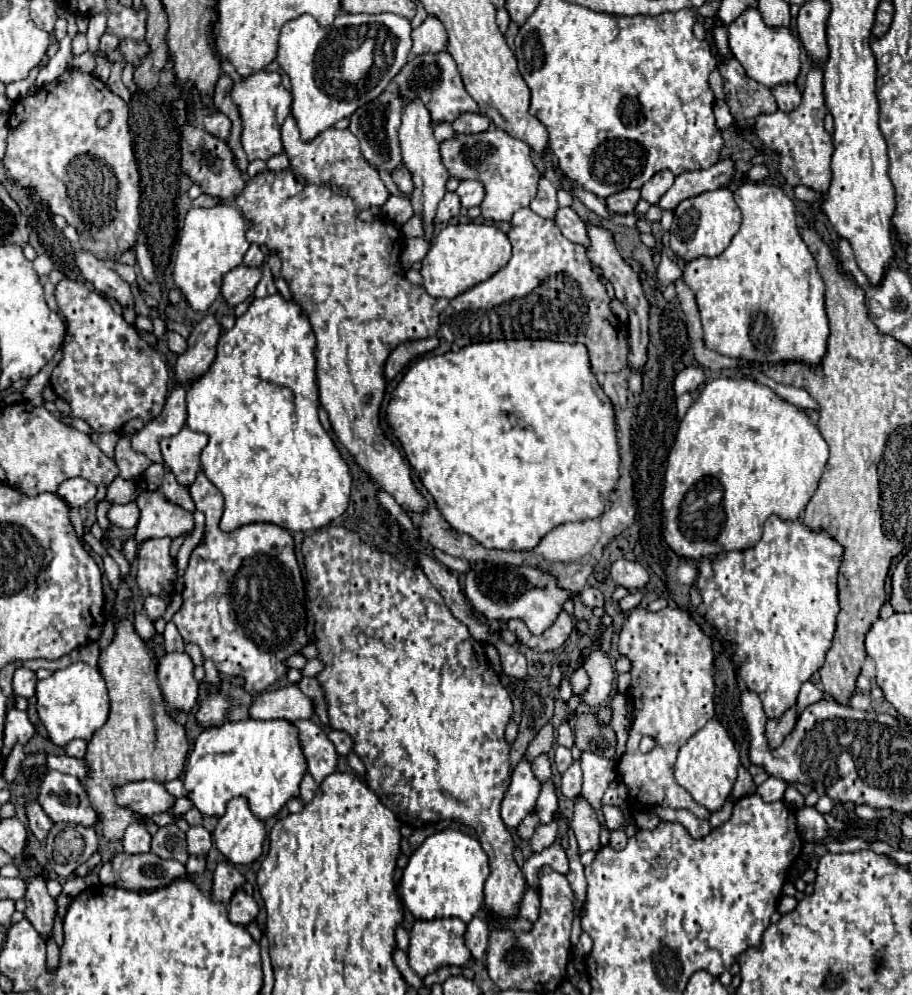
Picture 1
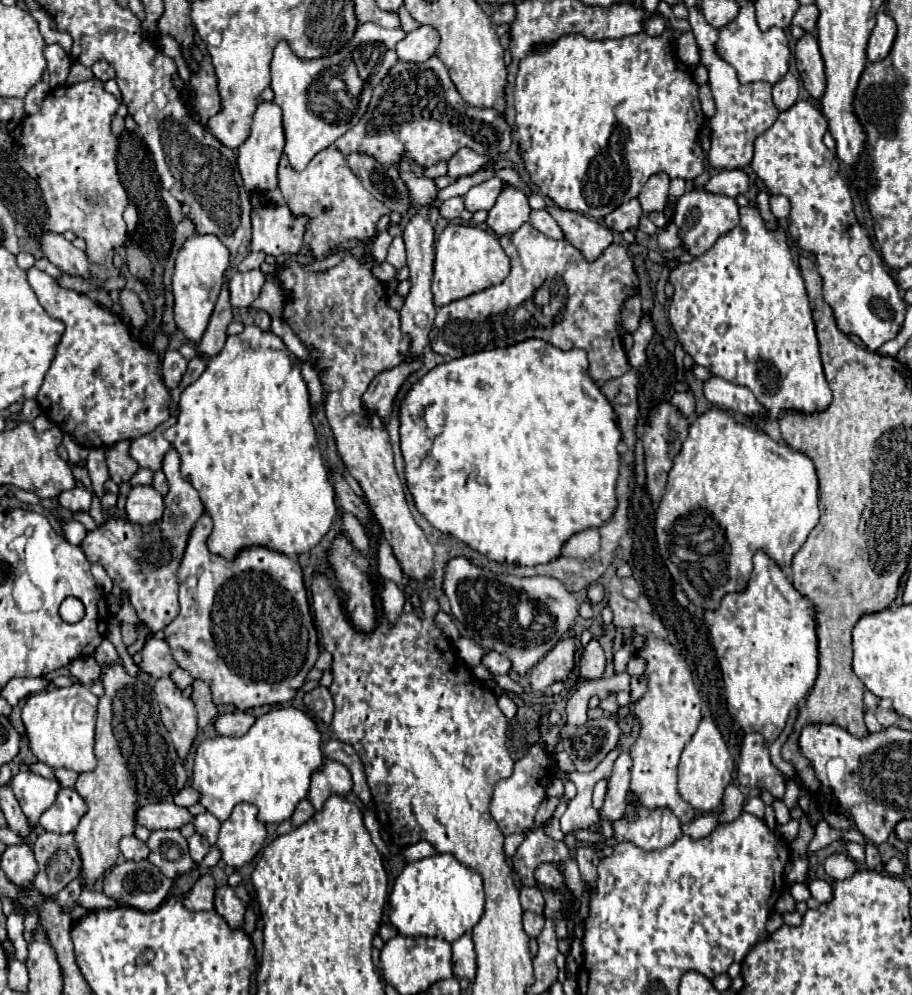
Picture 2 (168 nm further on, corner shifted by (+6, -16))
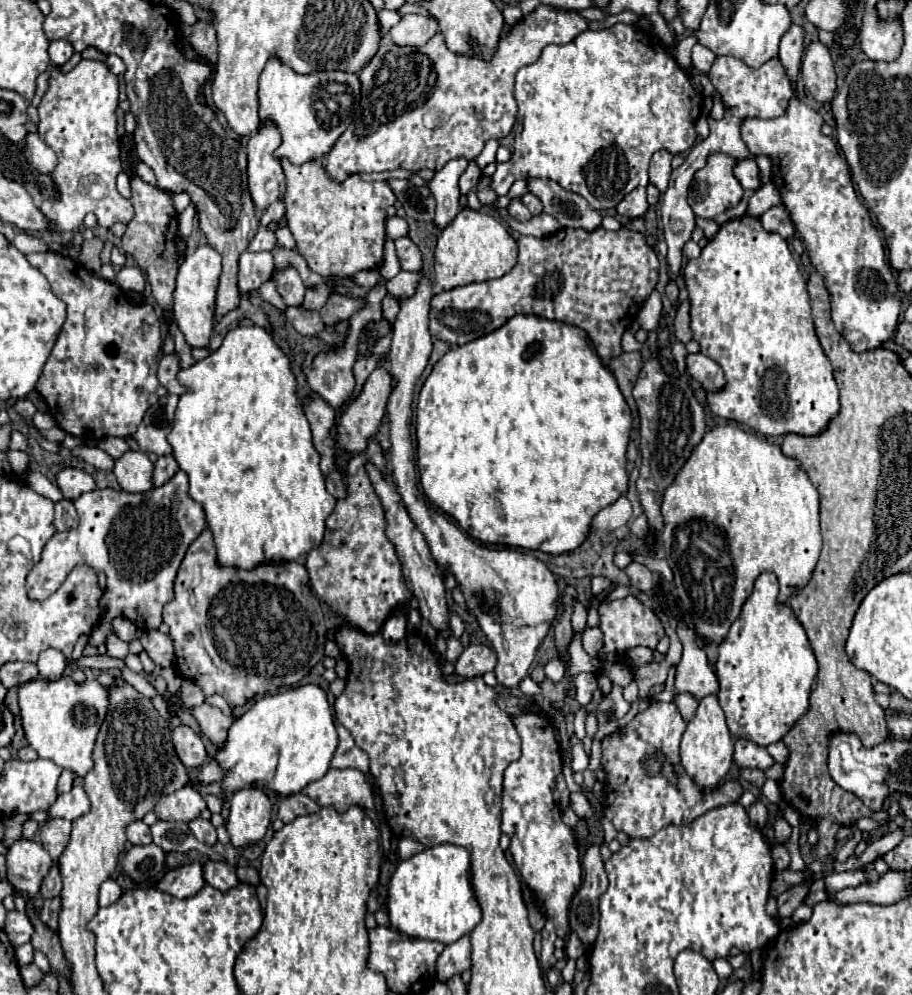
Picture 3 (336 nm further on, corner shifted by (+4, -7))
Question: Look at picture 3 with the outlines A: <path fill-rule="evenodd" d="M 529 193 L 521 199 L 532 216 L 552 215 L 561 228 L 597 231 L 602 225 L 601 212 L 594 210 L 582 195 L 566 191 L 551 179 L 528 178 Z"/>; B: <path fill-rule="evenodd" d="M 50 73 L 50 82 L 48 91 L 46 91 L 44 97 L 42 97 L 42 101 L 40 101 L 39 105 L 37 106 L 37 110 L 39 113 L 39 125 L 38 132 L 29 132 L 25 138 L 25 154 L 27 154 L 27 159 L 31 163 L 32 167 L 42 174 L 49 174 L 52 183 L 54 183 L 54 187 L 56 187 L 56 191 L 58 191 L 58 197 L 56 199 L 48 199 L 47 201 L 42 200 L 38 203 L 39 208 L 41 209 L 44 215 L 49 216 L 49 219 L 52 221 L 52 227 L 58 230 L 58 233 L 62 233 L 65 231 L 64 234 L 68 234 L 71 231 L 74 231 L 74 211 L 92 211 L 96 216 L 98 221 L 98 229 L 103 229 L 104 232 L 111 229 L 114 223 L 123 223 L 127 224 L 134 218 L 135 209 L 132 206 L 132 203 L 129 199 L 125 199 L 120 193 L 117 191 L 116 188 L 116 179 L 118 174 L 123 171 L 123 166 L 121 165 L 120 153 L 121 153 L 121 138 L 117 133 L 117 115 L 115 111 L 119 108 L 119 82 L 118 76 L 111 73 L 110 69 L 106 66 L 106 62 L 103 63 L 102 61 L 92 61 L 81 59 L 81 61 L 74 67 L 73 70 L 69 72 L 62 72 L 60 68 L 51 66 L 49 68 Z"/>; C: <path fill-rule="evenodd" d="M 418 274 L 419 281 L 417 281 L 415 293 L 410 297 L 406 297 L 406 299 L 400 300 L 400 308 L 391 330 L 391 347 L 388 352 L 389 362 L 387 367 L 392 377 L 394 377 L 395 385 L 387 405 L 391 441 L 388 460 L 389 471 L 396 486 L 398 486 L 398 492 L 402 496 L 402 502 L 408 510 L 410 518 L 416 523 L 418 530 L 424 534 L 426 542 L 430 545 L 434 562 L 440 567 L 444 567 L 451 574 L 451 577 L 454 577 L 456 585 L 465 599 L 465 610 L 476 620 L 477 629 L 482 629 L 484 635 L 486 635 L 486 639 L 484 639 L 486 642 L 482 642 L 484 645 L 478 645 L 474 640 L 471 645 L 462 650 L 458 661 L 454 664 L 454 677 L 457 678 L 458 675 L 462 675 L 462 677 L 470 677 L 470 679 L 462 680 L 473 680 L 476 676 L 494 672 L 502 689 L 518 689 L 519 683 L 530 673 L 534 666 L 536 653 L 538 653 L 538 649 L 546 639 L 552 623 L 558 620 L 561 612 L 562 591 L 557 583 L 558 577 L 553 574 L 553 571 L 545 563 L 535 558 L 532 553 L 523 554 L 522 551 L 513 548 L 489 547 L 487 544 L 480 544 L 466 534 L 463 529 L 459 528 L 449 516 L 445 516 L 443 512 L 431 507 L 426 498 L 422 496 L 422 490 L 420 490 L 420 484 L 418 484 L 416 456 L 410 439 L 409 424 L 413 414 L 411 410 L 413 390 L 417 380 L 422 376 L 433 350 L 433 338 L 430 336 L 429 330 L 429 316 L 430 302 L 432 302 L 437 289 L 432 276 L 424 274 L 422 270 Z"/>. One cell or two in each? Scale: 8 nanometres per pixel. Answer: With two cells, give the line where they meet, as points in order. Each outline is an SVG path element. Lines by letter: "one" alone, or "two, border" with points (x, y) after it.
A: two, border (529, 193), (531, 192), (541, 202), (543, 212)
B: two, border (38, 132), (39, 138), (53, 152), (56, 158), (55, 165), (49, 174)
C: two, border (485, 642), (489, 644), (497, 657), (497, 663), (493, 671)

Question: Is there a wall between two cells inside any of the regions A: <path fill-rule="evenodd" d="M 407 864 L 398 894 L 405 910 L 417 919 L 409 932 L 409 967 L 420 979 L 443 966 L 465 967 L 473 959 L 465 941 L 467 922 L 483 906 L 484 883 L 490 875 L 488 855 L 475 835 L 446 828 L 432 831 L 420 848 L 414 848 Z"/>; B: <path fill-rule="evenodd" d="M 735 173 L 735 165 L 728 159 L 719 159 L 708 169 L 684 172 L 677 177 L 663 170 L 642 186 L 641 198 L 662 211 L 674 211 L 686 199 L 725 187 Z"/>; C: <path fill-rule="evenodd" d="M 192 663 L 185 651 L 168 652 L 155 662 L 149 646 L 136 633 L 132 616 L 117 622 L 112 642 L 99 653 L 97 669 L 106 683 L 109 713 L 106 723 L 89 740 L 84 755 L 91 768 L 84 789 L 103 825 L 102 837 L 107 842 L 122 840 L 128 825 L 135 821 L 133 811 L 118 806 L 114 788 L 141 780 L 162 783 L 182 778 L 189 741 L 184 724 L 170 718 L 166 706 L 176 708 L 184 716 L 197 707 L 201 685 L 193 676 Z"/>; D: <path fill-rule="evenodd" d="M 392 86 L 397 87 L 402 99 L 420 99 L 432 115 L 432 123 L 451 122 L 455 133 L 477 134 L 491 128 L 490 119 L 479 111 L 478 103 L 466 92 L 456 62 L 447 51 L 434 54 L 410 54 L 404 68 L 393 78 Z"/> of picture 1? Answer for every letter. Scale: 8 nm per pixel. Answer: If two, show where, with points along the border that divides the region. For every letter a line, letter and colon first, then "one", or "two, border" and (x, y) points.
A: two, border (417, 921), (435, 919), (437, 917), (457, 917), (466, 923)
B: two, border (675, 177), (670, 187), (655, 204)
C: two, border (156, 662), (156, 681), (162, 693), (163, 702), (166, 705)
D: two, border (478, 111), (465, 111), (451, 123)

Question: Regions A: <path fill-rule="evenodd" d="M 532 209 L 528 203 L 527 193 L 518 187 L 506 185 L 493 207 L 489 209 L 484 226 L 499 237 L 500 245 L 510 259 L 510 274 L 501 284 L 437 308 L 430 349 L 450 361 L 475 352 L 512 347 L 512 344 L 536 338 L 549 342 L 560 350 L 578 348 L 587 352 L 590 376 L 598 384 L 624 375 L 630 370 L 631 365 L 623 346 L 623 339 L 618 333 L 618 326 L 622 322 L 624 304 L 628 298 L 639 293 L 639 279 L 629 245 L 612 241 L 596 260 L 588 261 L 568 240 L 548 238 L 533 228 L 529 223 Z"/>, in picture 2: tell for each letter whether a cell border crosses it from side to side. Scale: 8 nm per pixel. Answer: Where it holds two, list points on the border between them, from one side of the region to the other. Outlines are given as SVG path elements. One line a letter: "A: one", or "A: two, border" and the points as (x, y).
A: two, border (528, 223), (525, 222), (514, 231), (498, 236)

